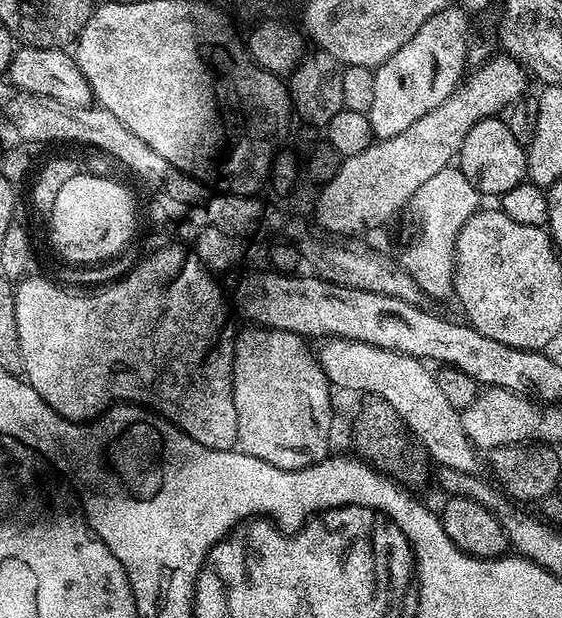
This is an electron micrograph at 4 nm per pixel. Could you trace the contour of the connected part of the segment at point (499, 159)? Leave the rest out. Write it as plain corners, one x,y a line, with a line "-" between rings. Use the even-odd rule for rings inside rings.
500,117
485,118
479,124
475,124
475,128
467,132
467,140
463,140
461,145
459,169
481,196
500,196
511,192
511,188
526,181
528,168
526,147
521,146
519,140
515,140
515,136
511,136
508,121

